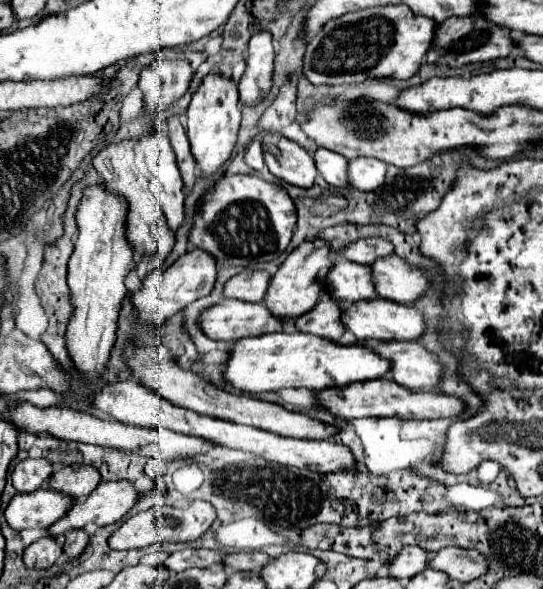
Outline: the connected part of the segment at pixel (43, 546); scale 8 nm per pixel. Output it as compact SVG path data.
M46 534L44 538L36 540L24 550L24 564L28 568L48 568L60 556L62 556L62 544L52 534Z

